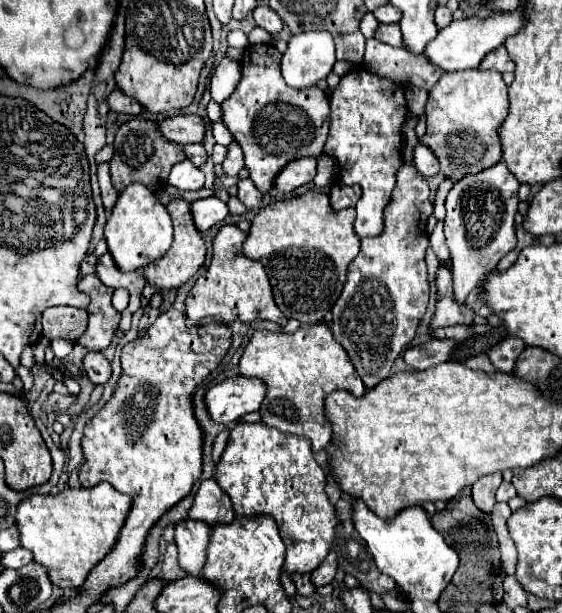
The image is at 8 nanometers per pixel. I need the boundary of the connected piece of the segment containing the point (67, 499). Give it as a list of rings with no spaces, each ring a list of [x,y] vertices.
[[[109,483],[91,489],[65,489],[57,495],[31,495],[17,507],[21,547],[33,551],[33,561],[49,567],[49,581],[63,589],[85,583],[87,573],[115,545],[119,529],[129,513],[131,497],[115,491]]]

